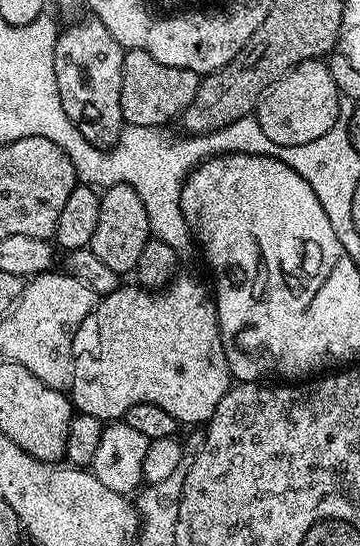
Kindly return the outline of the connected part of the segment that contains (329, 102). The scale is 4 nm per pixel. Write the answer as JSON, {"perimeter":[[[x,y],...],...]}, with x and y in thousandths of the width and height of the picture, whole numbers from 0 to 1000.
{"perimeter":[[[900,110],[836,112],[786,141],[747,158],[747,168],[717,189],[708,212],[731,247],[753,262],[786,269],[819,269],[908,247],[931,233],[939,211],[953,205],[953,178],[936,168],[931,147],[919,141]]]}

